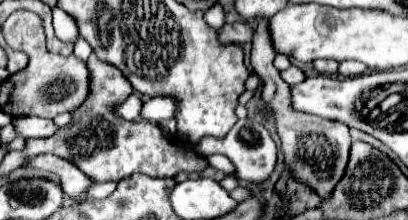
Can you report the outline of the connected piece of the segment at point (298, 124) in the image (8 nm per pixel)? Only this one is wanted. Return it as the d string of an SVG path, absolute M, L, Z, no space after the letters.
M261 19L257 29L255 29L255 35L253 35L251 65L263 81L261 99L265 103L265 109L275 119L275 129L277 129L277 135L281 139L281 153L283 153L285 171L291 173L295 181L299 181L299 183L307 185L309 189L313 189L325 201L327 197L331 197L335 185L343 179L343 173L347 169L349 151L351 151L351 143L353 143L351 135L349 135L349 129L339 121L327 121L327 119L321 119L321 117L315 117L315 115L297 113L297 111L291 109L289 85L279 77L277 69L273 67L275 55L277 53L271 47L267 19Z

